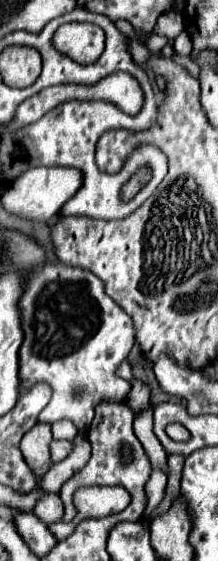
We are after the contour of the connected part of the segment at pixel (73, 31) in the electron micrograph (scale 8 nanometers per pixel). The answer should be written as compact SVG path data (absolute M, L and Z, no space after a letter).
M69 22L57 28L53 46L75 60L77 64L91 64L104 49L105 32L89 22Z

